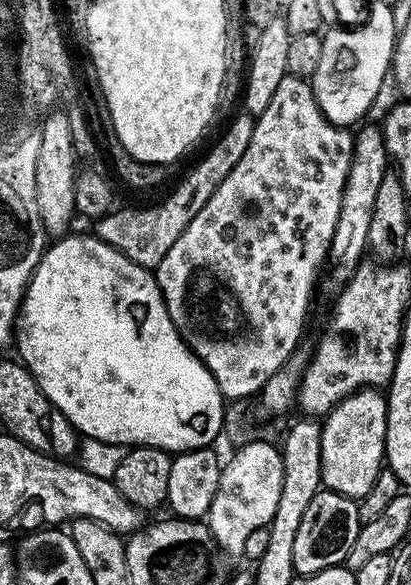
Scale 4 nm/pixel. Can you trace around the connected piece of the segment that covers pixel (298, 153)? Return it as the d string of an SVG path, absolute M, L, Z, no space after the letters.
M275 16L267 26L261 27L257 31L258 39L252 42L252 53L248 58L248 73L244 78L244 102L245 109L254 118L254 131L252 141L248 144L248 152L240 156L236 168L224 176L224 184L212 192L208 204L196 212L196 217L192 219L192 224L184 228L180 240L168 248L168 256L160 260L156 267L156 277L158 287L164 296L164 304L168 308L168 316L172 324L180 332L180 336L185 340L192 353L198 357L212 372L212 376L217 380L218 387L223 399L230 398L250 398L257 395L264 388L272 376L286 361L294 355L294 351L299 349L302 333L306 330L306 313L310 310L310 293L314 290L314 281L319 281L320 271L327 261L332 236L336 232L336 222L340 220L340 204L344 200L344 188L348 180L348 168L352 164L352 152L354 151L354 134L345 126L332 124L324 116L320 104L314 95L313 85L305 78L297 78L296 75L288 72L288 44L290 43L290 33L286 27L285 17Z

